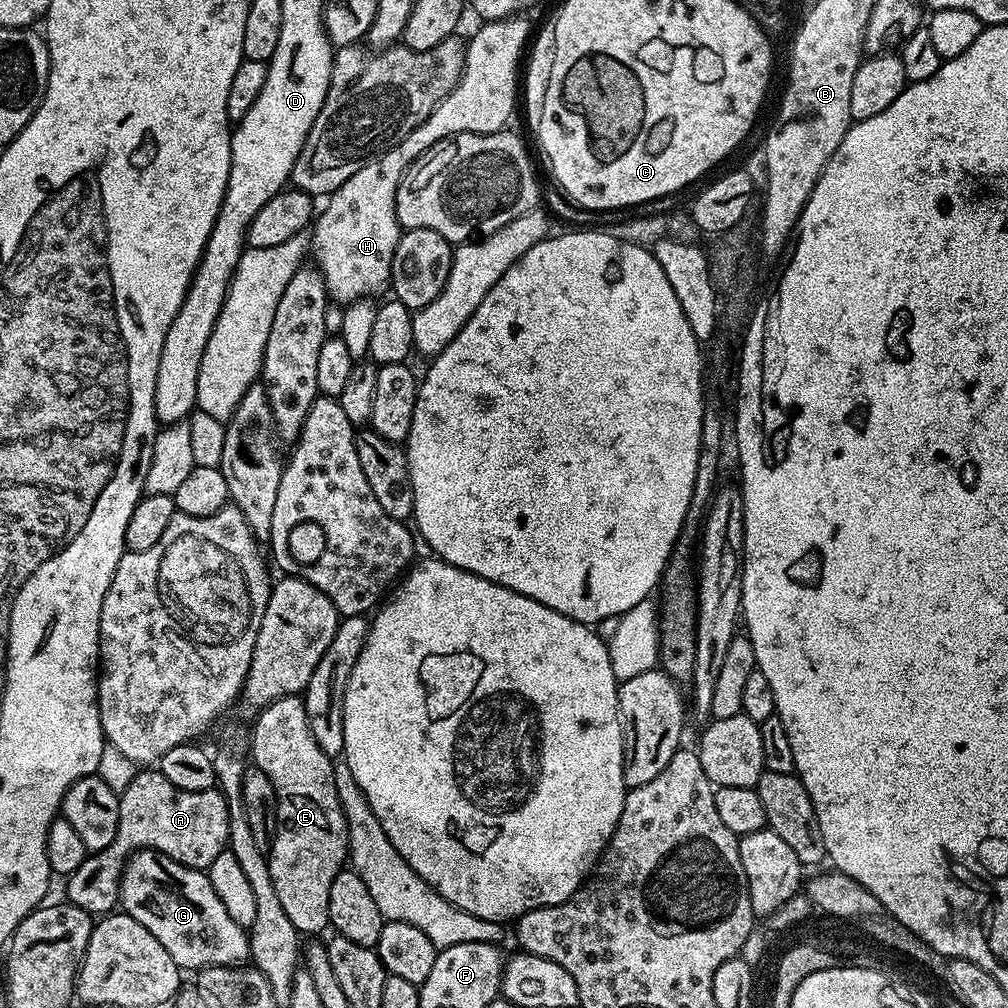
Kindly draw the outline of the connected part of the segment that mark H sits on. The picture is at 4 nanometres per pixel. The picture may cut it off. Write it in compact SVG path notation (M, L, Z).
M509 18L481 23L481 28L467 41L464 50L464 73L453 88L436 103L430 115L421 120L418 127L410 130L410 134L399 137L387 150L381 151L375 158L369 159L369 164L361 163L357 172L349 171L335 185L334 191L327 197L328 205L324 213L315 217L310 228L312 244L311 255L316 255L315 263L324 276L328 287L328 295L333 301L341 300L341 305L347 306L354 300L360 300L376 294L380 287L387 285L392 278L392 263L394 250L398 246L402 229L396 217L396 191L400 180L409 167L421 156L429 152L439 140L447 136L456 136L460 132L503 132L509 127L508 119L518 104L518 80L516 84L516 67L520 64L520 51L528 40L528 24L524 18Z

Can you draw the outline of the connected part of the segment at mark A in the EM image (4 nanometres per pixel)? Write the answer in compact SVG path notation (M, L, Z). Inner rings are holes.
M140 770L136 776L122 789L119 793L120 797L120 830L119 835L122 840L128 844L133 844L133 849L136 850L151 850L153 852L161 852L163 856L168 856L171 860L177 860L183 864L185 868L195 868L197 870L207 870L214 862L214 858L218 858L218 854L225 851L228 844L228 802L224 798L224 793L217 790L215 787L210 787L205 792L184 792L181 788L175 786L160 775L156 770Z

